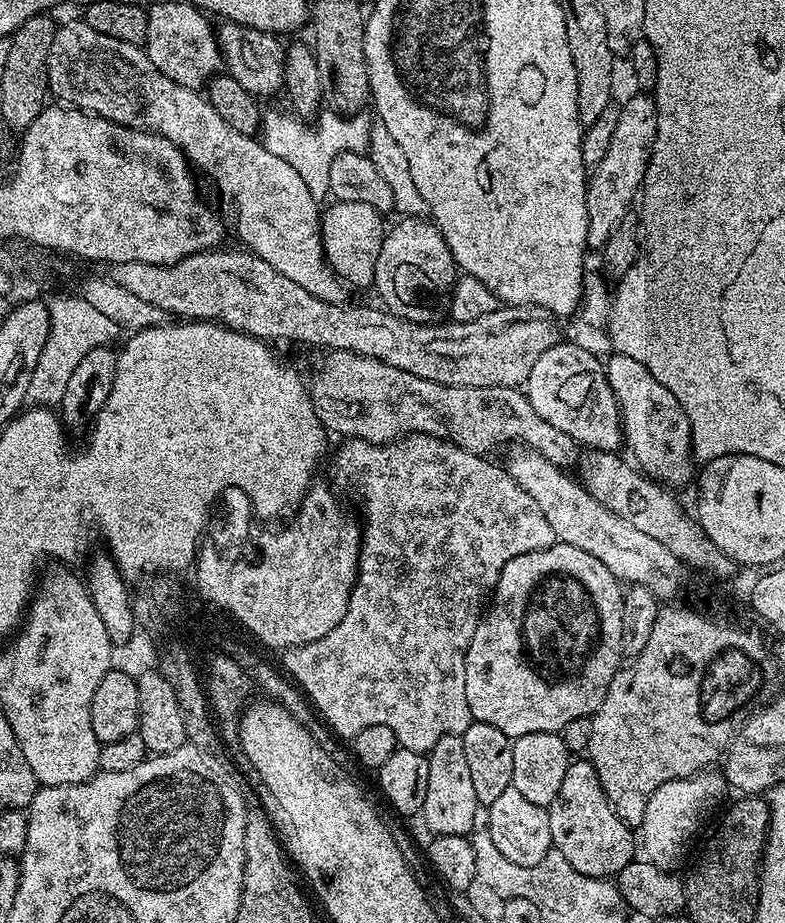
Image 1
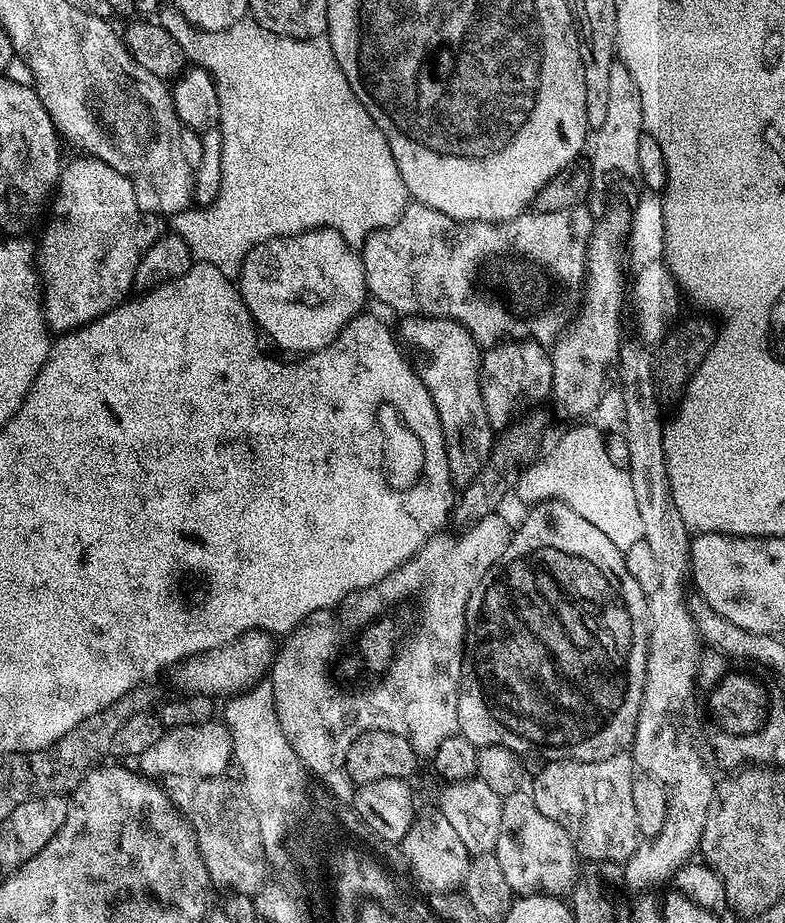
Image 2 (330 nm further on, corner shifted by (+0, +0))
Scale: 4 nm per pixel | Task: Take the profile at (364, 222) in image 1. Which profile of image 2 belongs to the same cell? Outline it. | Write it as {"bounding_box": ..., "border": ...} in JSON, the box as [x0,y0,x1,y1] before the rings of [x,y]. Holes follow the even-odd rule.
{"bounding_box":[238,228,370,354],"border":[[[314,228],[297,236],[279,236],[254,245],[240,268],[238,287],[257,329],[278,347],[296,352],[292,354],[316,352],[333,344],[341,330],[361,315],[360,307],[370,296],[361,253],[333,228]]]}

